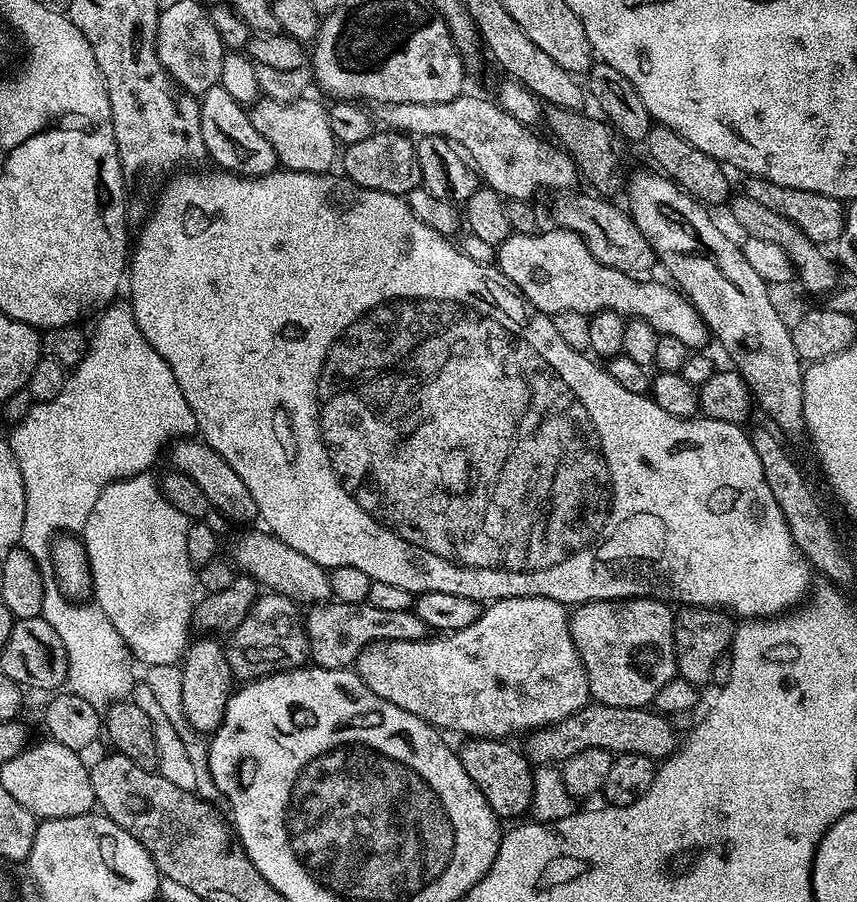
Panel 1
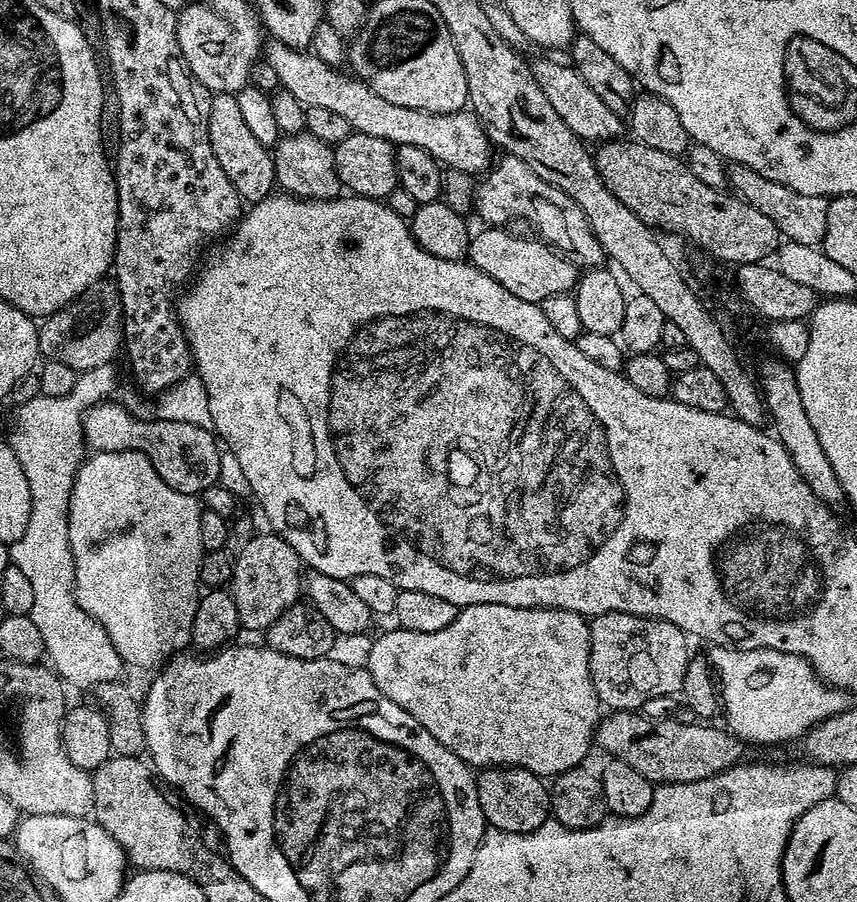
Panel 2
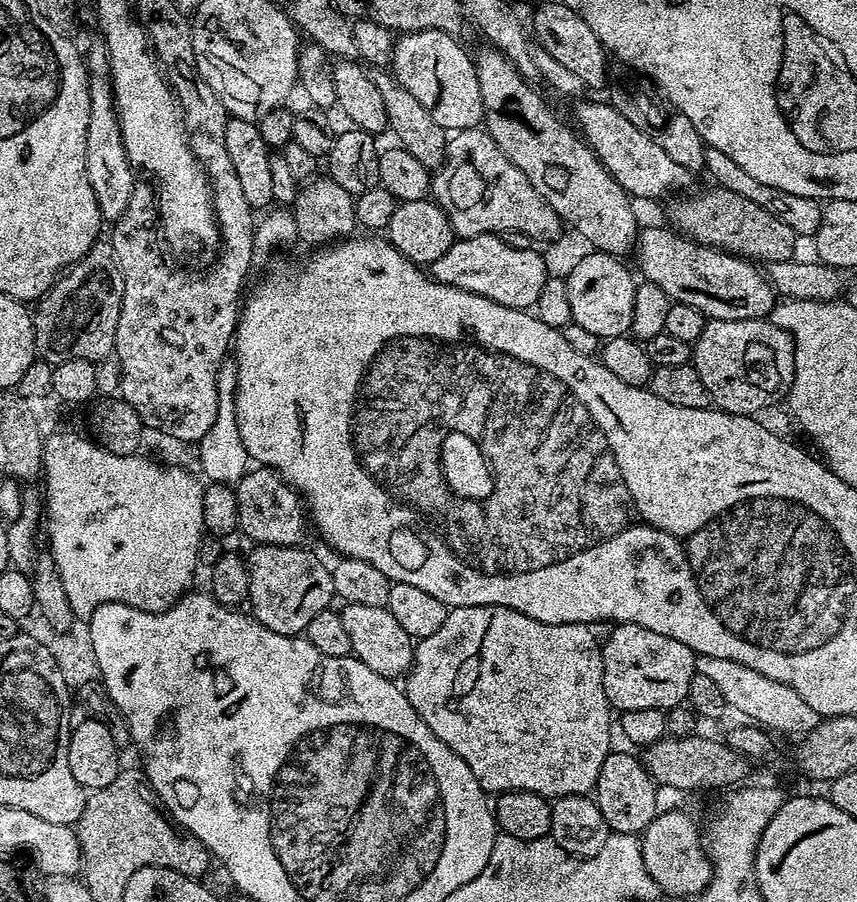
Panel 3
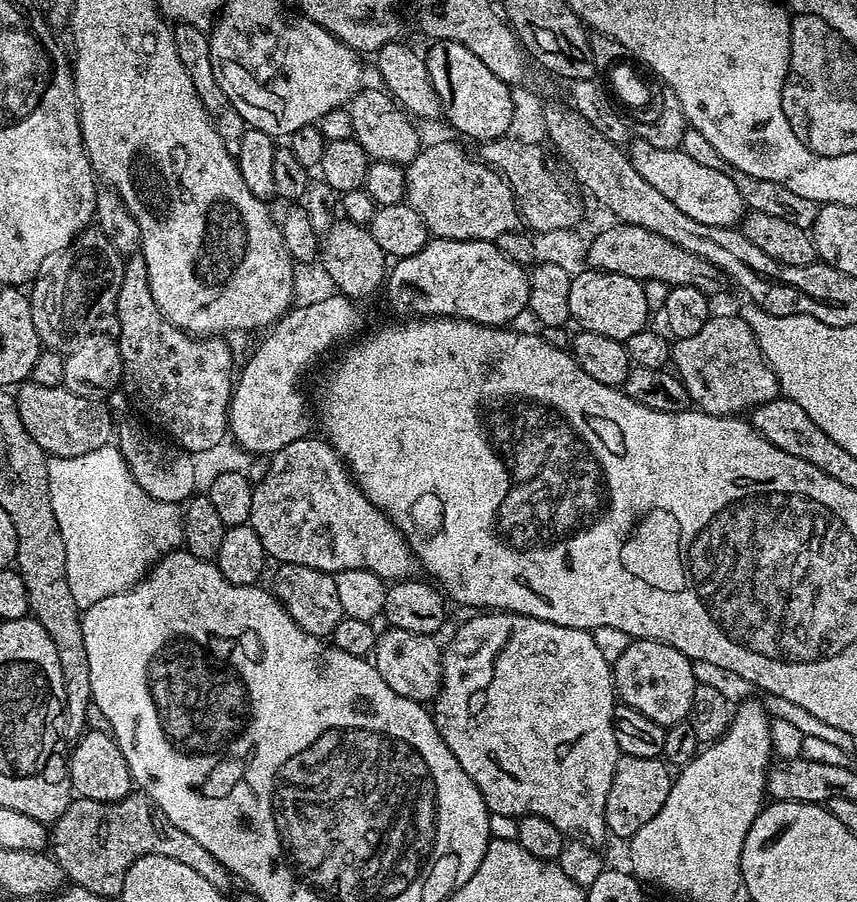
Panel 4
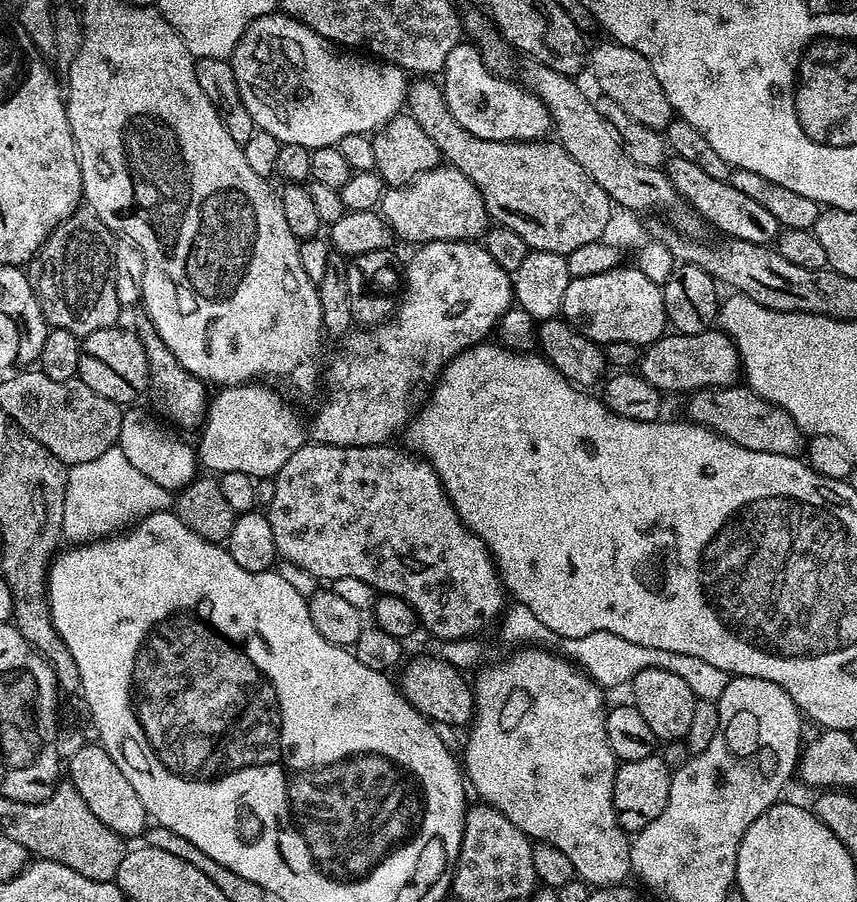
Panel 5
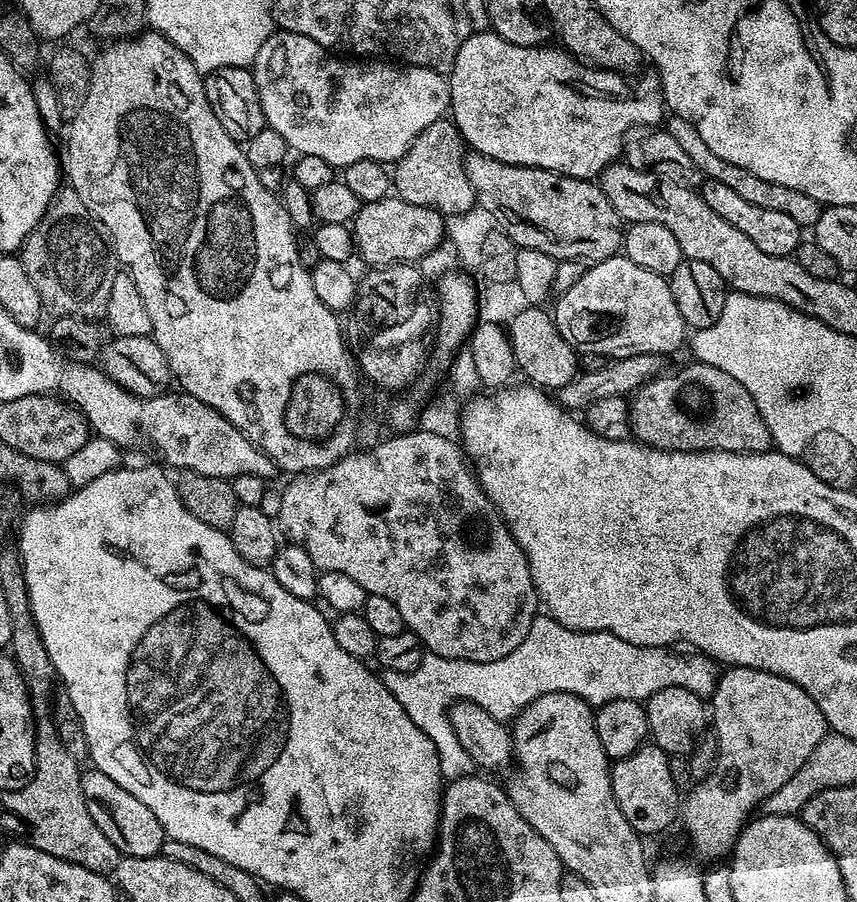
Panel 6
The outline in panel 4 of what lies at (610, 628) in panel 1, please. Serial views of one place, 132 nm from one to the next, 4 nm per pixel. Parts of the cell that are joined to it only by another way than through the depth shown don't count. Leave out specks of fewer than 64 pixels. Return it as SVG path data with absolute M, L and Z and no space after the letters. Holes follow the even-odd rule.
M639 638L629 642L622 658L612 664L612 680L616 684L619 703L665 726L682 724L688 720L698 683L692 661L682 654L682 650L666 646L666 642Z

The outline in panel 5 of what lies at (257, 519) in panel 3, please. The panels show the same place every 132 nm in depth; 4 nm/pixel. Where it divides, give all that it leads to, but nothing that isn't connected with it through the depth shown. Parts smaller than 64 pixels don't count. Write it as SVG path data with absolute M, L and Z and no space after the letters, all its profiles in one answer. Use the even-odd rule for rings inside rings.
M306 443L278 470L278 474L271 481L272 501L266 507L266 515L270 522L270 531L274 534L274 546L277 557L281 561L289 560L296 568L301 568L304 572L309 572L312 576L317 576L320 580L331 582L338 578L359 578L369 586L376 589L377 593L386 596L397 596L406 602L416 612L417 621L432 636L437 636L437 641L446 640L467 640L479 637L479 632L487 624L492 624L501 619L506 608L506 589L500 581L500 573L496 571L496 562L492 558L492 553L484 545L482 540L474 535L456 513L456 507L452 504L444 484L440 481L440 475L432 468L427 460L403 447L392 448L375 444L374 446L362 446L361 448L343 448L342 446L330 446L329 444Z

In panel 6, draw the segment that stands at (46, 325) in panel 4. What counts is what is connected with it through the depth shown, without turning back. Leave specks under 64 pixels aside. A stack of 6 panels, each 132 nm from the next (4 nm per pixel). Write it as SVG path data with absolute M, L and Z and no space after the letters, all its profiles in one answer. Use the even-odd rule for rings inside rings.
M64 186L57 191L34 230L25 238L18 255L26 266L26 274L30 274L30 282L34 282L34 290L38 290L41 305L47 311L49 308L56 316L79 316L82 320L91 321L95 321L96 316L103 317L107 313L110 286L114 286L118 261L112 250L112 241L108 239L100 223L90 214L86 202L78 198L72 187Z

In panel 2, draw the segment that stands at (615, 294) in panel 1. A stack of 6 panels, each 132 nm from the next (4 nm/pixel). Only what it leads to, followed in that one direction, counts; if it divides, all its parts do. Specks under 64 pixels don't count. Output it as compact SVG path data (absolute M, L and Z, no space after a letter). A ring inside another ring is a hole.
M484 226L481 232L471 237L468 242L467 263L473 264L482 274L494 278L514 298L522 298L531 304L540 304L550 294L572 292L578 279L577 265L566 256L561 256L555 248L537 238L514 238L502 226Z

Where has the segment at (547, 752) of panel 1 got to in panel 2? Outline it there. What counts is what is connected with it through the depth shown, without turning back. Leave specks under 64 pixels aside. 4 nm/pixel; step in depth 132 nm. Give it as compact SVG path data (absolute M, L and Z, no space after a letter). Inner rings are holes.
M616 710L605 715L596 725L594 744L613 760L634 766L642 778L654 786L685 784L710 778L741 763L745 745L723 727L711 728L711 723L683 724L674 718L655 720L636 710Z

